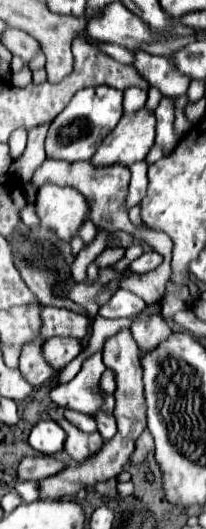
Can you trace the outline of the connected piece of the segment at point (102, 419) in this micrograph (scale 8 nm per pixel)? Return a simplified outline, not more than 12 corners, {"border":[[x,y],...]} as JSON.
{"border":[[100,391],[104,405],[92,417],[104,441],[116,433],[114,395]]}

